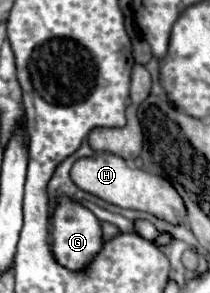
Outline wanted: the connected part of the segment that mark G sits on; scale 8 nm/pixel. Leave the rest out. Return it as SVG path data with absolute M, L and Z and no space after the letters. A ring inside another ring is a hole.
M60 197L54 213L54 259L70 271L84 271L100 253L102 243L102 227L94 213L80 203L72 203L68 197Z

